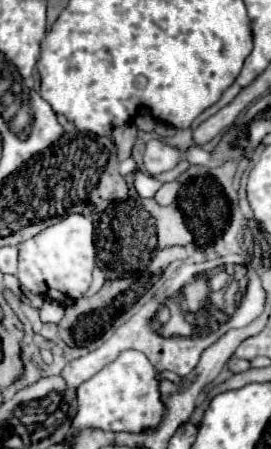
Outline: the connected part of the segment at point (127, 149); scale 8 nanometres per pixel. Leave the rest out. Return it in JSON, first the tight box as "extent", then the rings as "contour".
{"extent":[112,124,136,160],"contour":[[[126,124],[126,126],[120,126],[114,130],[112,138],[114,138],[114,144],[118,148],[118,160],[126,160],[130,158],[130,152],[132,152],[132,146],[134,146],[134,140],[136,140],[136,128],[134,124]]]}

